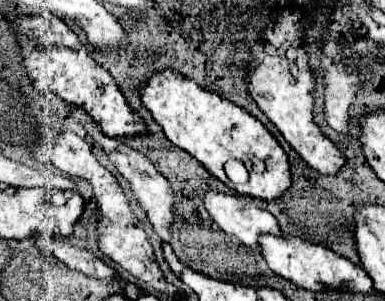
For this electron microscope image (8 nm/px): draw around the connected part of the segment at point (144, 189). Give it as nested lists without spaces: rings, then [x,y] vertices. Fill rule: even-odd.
[[[71,105],[71,115],[77,119],[79,125],[83,125],[83,129],[87,131],[87,135],[89,135],[95,143],[101,145],[101,149],[109,155],[109,161],[115,165],[115,169],[121,173],[121,177],[129,181],[131,191],[133,191],[133,195],[137,197],[137,201],[139,201],[139,205],[143,207],[143,211],[147,213],[149,221],[153,223],[155,233],[157,233],[163,241],[169,241],[169,231],[167,231],[167,229],[169,229],[169,223],[173,223],[173,211],[171,211],[171,209],[173,209],[173,191],[169,191],[169,181],[153,167],[153,163],[149,163],[149,159],[147,159],[143,153],[127,147],[127,145],[121,141],[121,137],[107,137],[107,135],[103,135],[101,129],[97,129],[95,123],[89,119],[89,115],[85,115],[85,111],[81,111],[79,107],[73,107],[73,105]]]

